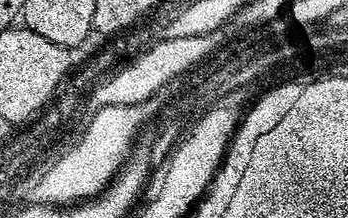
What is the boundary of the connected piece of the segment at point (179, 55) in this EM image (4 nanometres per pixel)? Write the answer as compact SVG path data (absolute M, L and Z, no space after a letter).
M225 29L215 30L205 35L187 38L158 39L157 44L121 69L117 74L112 73L107 79L96 85L96 93L100 96L99 108L128 108L137 103L143 103L153 94L156 94L163 85L183 74L183 68L189 66L199 56L209 56L221 48L226 41Z

